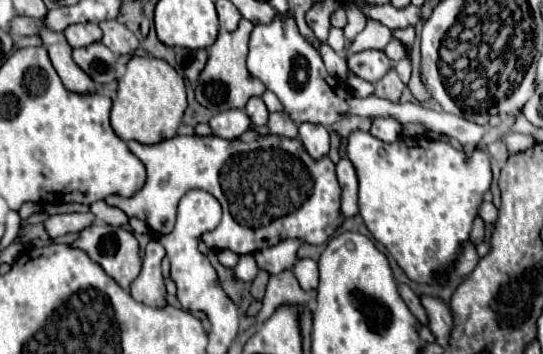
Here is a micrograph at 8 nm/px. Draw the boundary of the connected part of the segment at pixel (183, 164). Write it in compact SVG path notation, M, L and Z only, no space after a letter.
M273 134L251 138L255 140L243 142L241 138L235 138L231 142L219 136L175 136L153 146L127 142L129 150L147 168L147 184L131 198L109 196L105 202L123 210L129 218L135 216L139 220L145 220L153 232L169 234L175 224L175 208L179 198L191 188L203 188L213 196L219 196L219 202L223 206L223 222L213 232L205 234L205 244L213 252L231 250L235 254L251 254L255 250L275 246L279 240L287 238L301 238L307 244L325 244L343 222L343 216L339 212L341 188L335 176L335 164L327 156L315 162L297 138L289 140Z

